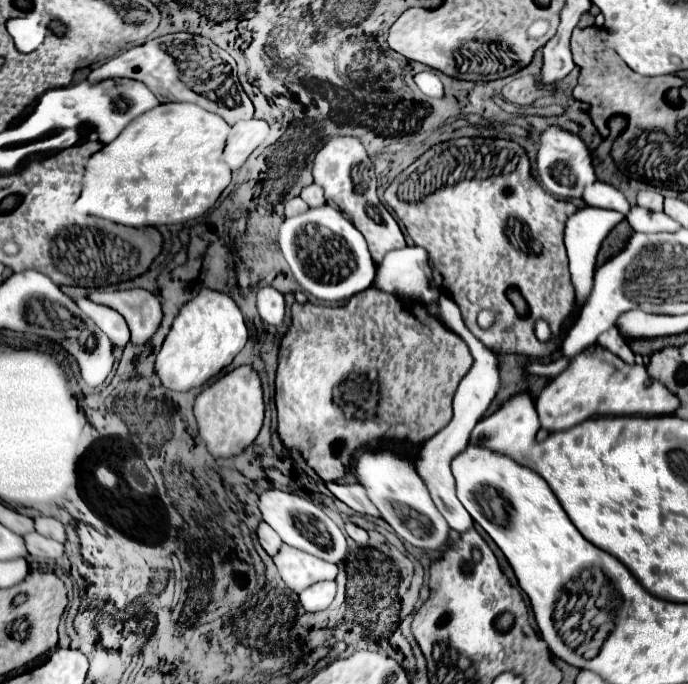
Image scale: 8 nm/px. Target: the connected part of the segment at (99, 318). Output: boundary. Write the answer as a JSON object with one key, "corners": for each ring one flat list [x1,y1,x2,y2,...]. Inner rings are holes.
{"corners":[[76,299,74,303,112,339,116,347,124,347,130,341,130,331,126,327,126,321,116,311,112,311,110,307,92,303,90,299]]}

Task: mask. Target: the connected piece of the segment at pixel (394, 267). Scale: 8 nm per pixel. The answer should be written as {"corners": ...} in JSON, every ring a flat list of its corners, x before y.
{"corners":[[422,247,390,251,376,267,376,279,372,287,400,297,420,299,422,303,434,303,440,295,432,281,428,255]]}

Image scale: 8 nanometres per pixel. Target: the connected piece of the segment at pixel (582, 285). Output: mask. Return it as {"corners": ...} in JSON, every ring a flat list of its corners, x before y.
{"corners":[[582,207,578,209,572,217,566,221,566,233,564,233,564,243,568,249,568,259,570,259,570,275,572,275,572,285,576,291,576,303,586,303,592,289,594,289,594,273,596,273,596,257,600,251,602,241,608,237,608,233,624,219,622,213,610,211,610,209,596,209,596,207]]}

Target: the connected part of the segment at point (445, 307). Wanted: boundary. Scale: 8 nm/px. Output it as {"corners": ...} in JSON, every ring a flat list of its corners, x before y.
{"corners":[[450,297,440,299,440,301,438,301,438,309,440,309,440,319,442,319,442,323,444,323,450,331,454,331,456,335,460,335,460,337,468,343,470,353,472,353,472,357,474,357,474,365,472,365,472,369,468,371,468,375,462,379,462,383,460,383,460,387,458,387,458,391,456,391,456,395,454,395,454,417,452,417,452,421,450,421,450,425,444,427,442,431,438,431,432,439,428,439,428,441,424,443,424,447,422,447,420,453,418,453,416,465,418,465,418,473,422,475,422,479,426,481,428,489,430,489,430,495,432,495,432,499,434,499,438,511,444,515,444,519,448,521,450,529,454,529,454,531,458,531,458,533,464,533,464,531,472,525,472,519,470,519,470,515,464,511,462,503,460,503,458,497,456,497,456,487,454,487,454,475,452,475,452,471,450,471,450,461,452,461,460,451,466,449,474,425,480,421,480,417,482,417,482,415,486,413,486,409,488,409,488,407,482,407,482,405,488,405,488,403,494,399,494,395,496,395,496,391,498,391,498,389,496,389,496,379,498,379,500,361,498,361,496,351,492,351,490,347,486,347,480,339,476,339,476,337,466,329,464,321,462,321,462,315,460,315,460,309,456,307,456,303,454,303]]}

